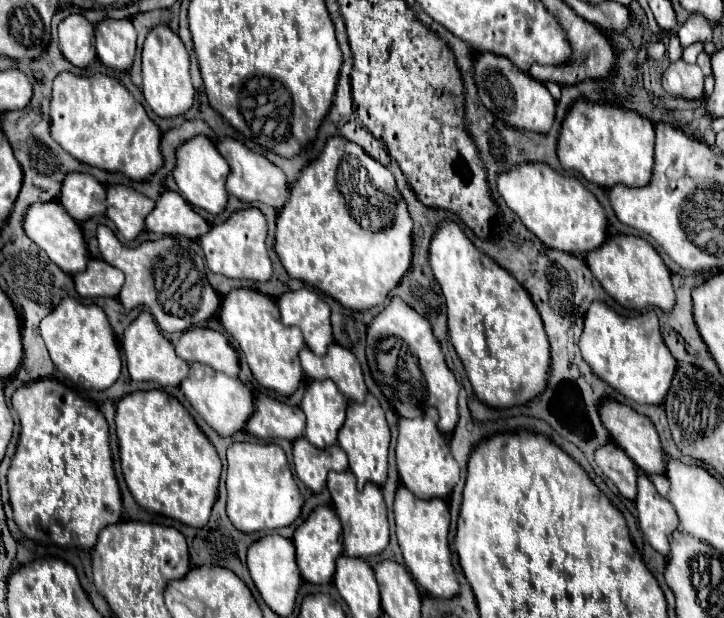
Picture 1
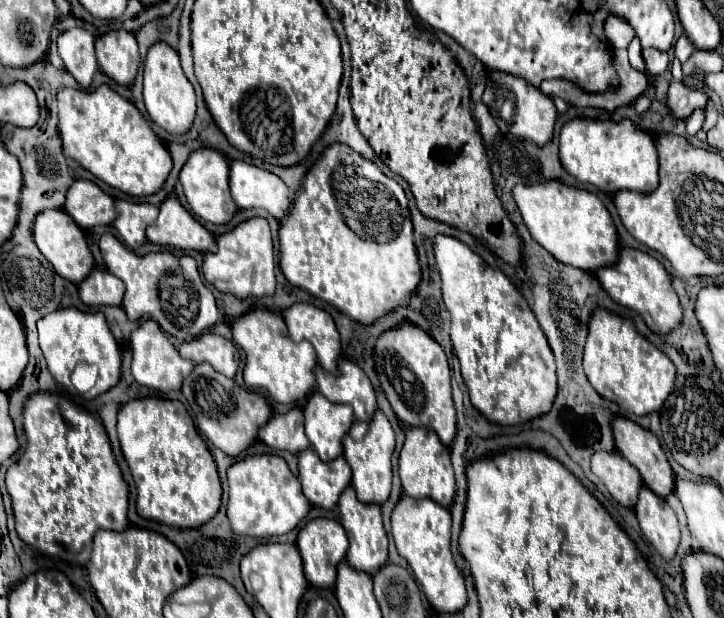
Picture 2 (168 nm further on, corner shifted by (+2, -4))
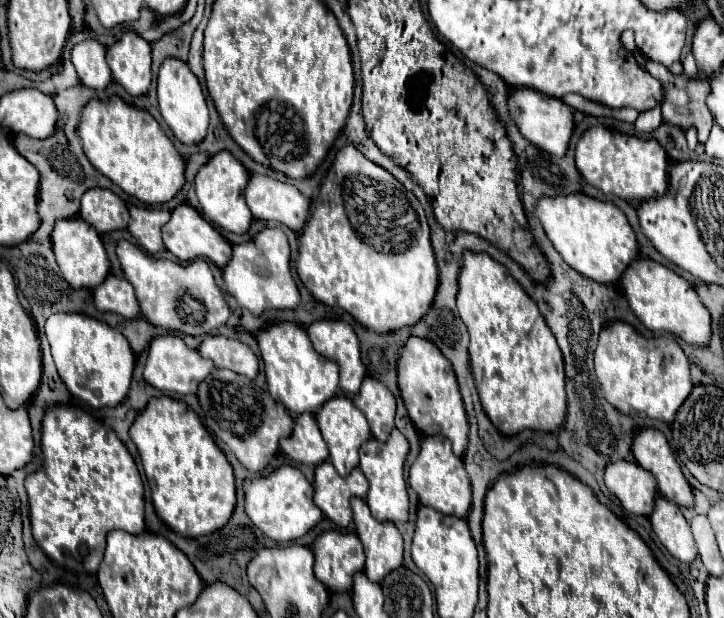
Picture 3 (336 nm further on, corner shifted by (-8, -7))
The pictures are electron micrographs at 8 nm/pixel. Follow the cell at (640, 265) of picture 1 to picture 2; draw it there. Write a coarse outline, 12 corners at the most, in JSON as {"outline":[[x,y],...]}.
{"outline":[[622,248],[596,278],[652,332],[682,324],[672,278],[654,256]]}

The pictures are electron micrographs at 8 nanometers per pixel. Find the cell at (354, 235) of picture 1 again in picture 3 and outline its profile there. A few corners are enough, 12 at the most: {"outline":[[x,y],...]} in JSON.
{"outline":[[352,145],[298,237],[318,301],[414,325],[438,269],[424,209]]}

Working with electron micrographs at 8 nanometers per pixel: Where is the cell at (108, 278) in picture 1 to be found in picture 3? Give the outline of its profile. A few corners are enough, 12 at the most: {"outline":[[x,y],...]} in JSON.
{"outline":[[108,275],[94,289],[98,311],[124,319],[140,315],[134,287]]}

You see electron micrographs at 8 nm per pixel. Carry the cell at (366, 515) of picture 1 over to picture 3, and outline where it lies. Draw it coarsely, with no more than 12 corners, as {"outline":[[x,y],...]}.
{"outline":[[352,497],[356,533],[366,553],[364,573],[380,583],[402,565],[394,523],[374,519]]}

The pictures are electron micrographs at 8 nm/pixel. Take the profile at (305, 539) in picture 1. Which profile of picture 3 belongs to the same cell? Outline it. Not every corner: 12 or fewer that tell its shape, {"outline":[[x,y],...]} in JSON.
{"outline":[[324,531],[314,543],[314,575],[348,591],[364,569],[354,533]]}

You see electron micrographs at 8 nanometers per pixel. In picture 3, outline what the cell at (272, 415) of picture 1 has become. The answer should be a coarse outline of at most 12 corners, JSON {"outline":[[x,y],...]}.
{"outline":[[312,413],[296,417],[280,449],[304,465],[328,459],[328,447]]}

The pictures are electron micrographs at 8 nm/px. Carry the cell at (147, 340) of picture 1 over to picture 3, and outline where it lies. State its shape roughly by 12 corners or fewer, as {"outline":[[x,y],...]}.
{"outline":[[180,337],[150,341],[144,381],[196,393],[214,363]]}

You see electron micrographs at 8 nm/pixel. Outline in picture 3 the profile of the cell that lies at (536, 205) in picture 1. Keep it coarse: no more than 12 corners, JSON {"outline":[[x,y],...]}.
{"outline":[[584,193],[534,215],[562,259],[618,283],[638,257],[626,215]]}

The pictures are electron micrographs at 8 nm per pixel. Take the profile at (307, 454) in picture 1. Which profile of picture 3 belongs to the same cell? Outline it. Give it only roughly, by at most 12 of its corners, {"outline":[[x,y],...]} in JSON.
{"outline":[[330,461],[316,465],[314,501],[336,525],[352,519],[350,497],[366,497],[356,467],[348,477]]}

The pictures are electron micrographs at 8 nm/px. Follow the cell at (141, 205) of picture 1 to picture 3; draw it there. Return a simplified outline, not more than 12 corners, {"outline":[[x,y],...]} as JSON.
{"outline":[[130,207],[128,231],[154,255],[160,251],[160,227],[170,213]]}

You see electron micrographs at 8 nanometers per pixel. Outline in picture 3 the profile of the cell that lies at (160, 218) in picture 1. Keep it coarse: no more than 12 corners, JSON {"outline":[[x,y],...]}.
{"outline":[[178,205],[162,227],[166,249],[224,267],[232,245],[194,207]]}

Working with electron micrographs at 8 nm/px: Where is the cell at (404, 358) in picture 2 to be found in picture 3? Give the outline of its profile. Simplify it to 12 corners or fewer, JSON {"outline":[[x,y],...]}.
{"outline":[[430,339],[400,347],[398,387],[416,429],[462,457],[468,419]]}

